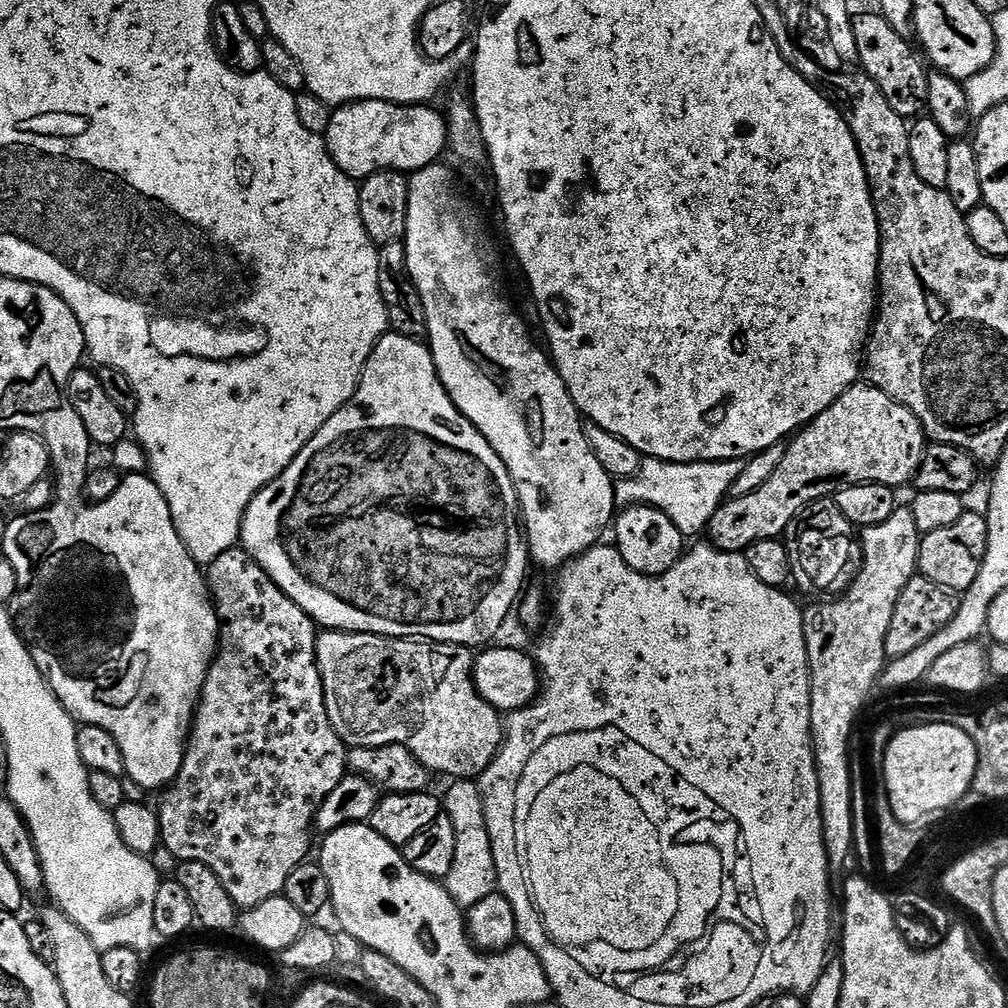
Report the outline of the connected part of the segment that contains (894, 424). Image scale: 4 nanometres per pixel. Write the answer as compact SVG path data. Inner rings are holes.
M870 382L851 384L830 407L818 414L818 418L814 418L811 424L803 425L795 433L794 439L784 449L782 462L778 462L778 470L774 470L774 474L770 474L770 478L762 482L758 490L745 496L725 499L714 518L710 518L706 529L707 539L719 552L744 554L750 546L754 546L754 542L783 537L793 527L800 511L811 506L815 500L831 497L851 484L884 484L893 490L899 489L899 484L911 485L924 461L925 447L922 422L914 418L909 408L894 402L890 394Z

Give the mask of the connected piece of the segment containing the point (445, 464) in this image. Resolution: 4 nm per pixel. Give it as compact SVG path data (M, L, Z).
M389 331L372 347L370 358L360 375L360 384L348 403L324 423L322 430L318 430L310 442L306 442L294 462L286 466L284 473L278 479L271 480L250 502L240 527L240 544L321 629L419 638L438 644L487 645L491 641L488 639L507 622L508 615L511 612L513 615L525 591L524 575L530 569L526 536L518 515L516 488L502 458L498 458L490 442L486 442L484 435L456 409L456 403L449 398L436 372L431 347L423 339L399 336L394 331Z

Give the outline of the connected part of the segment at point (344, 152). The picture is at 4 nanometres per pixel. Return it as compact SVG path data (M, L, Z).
M361 100L355 104L346 104L337 107L333 111L330 118L330 130L326 137L326 143L328 145L328 153L334 158L334 162L340 169L347 174L352 180L362 182L368 176L373 176L376 172L403 172L405 174L411 174L422 170L426 166L437 163L441 159L440 156L443 152L446 152L448 148L448 122L443 111L435 112L434 107L429 106L427 103L423 104L391 104L389 100Z

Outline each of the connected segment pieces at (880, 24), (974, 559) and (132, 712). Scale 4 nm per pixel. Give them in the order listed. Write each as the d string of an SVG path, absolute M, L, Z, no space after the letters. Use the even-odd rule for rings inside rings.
M879 11L864 12L861 16L860 13L853 15L852 25L854 38L858 42L859 67L870 78L874 78L874 82L878 82L878 90L886 94L886 102L890 102L890 106L894 106L894 110L898 110L900 116L919 117L925 111L928 102L930 75L921 53L915 47L912 49L912 44L904 39L902 34L898 34Z
M966 510L954 526L946 526L943 530L930 530L920 538L918 562L919 575L930 578L938 586L948 589L953 594L963 594L967 588L974 586L974 578L978 578L978 570L982 570L982 558L986 558L986 542L988 541L988 517L980 516L972 510Z
M125 475L118 490L114 490L110 498L89 505L87 508L84 504L55 502L41 512L16 514L13 520L7 521L8 529L2 542L2 556L14 566L14 574L18 574L20 587L10 605L12 621L16 624L16 629L20 632L24 645L28 647L28 653L34 658L38 670L48 681L48 687L60 699L61 706L81 725L93 724L106 730L106 734L114 734L114 742L118 742L118 750L122 750L124 771L128 778L144 789L164 790L176 779L180 767L184 765L184 753L188 747L196 706L200 702L208 671L212 669L212 662L216 659L218 651L220 620L216 617L216 606L212 602L212 593L208 591L205 573L182 542L174 526L170 506L151 475Z

